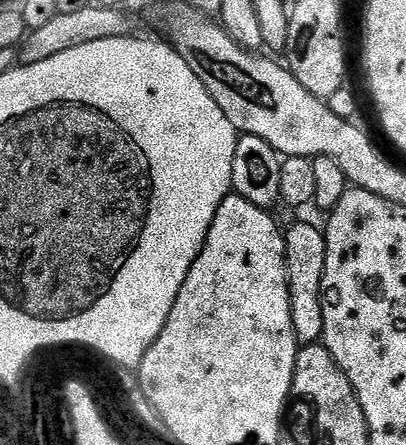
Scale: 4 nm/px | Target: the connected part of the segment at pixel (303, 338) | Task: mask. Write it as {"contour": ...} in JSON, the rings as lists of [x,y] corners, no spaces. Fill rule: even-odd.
{"contour":[[[299,221],[284,231],[286,265],[288,266],[288,292],[290,317],[294,325],[297,344],[319,343],[324,338],[322,321],[322,273],[326,269],[326,241],[323,230],[312,223]]]}

